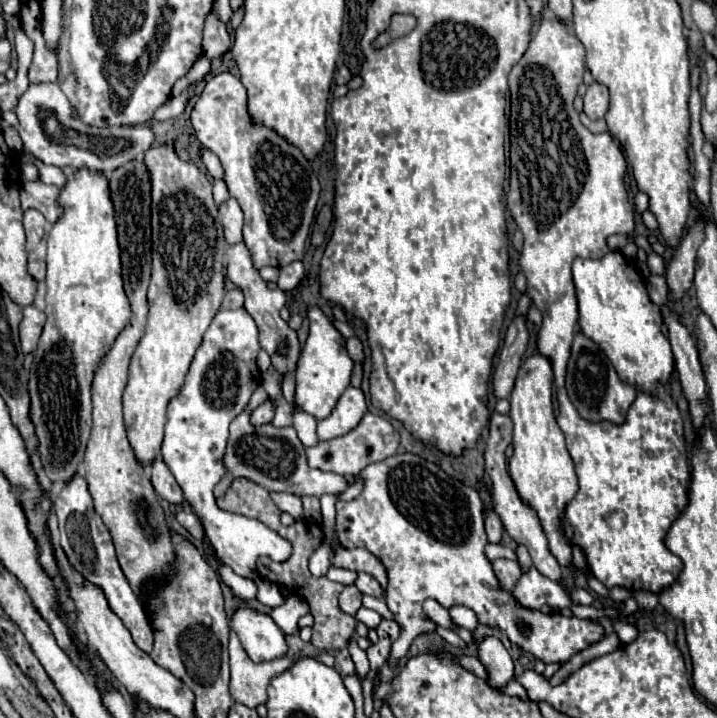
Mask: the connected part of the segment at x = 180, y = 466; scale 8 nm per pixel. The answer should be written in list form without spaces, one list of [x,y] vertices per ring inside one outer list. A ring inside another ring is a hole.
[[[219,310],[205,332],[201,346],[197,348],[181,392],[169,402],[169,420],[161,446],[163,462],[173,472],[185,500],[199,516],[219,560],[233,568],[235,574],[251,580],[255,560],[259,556],[285,562],[291,556],[293,546],[289,540],[259,520],[219,510],[215,504],[213,488],[223,476],[223,464],[219,458],[223,458],[223,450],[229,438],[229,424],[247,408],[253,390],[259,386],[261,374],[255,364],[259,350],[261,346],[257,340],[257,326],[247,310]]]

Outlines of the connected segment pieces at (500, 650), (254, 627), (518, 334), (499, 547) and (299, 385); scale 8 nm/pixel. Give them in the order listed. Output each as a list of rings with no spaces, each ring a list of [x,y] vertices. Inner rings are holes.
[[[489,636],[479,642],[479,660],[489,674],[487,684],[493,690],[501,690],[509,680],[513,680],[513,660],[497,638]]]
[[[241,608],[233,614],[231,628],[239,636],[247,656],[253,662],[267,662],[285,656],[287,644],[285,634],[271,620],[271,616]]]
[[[515,316],[513,324],[507,328],[505,334],[505,344],[501,348],[499,354],[499,362],[495,366],[495,374],[493,374],[493,390],[497,398],[509,398],[519,366],[521,366],[521,358],[525,354],[527,342],[529,342],[529,330],[525,326],[525,316]]]
[[[487,544],[485,546],[485,556],[487,556],[487,560],[491,560],[491,562],[495,562],[497,558],[515,558],[515,552],[513,550],[509,550],[509,548],[505,548],[503,544]]]
[[[309,308],[309,338],[301,350],[295,368],[295,408],[311,414],[315,420],[327,418],[339,400],[339,394],[349,386],[353,360],[345,350],[345,338],[325,318],[319,308]]]

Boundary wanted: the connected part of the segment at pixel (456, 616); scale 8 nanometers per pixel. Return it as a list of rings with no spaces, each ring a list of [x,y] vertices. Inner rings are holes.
[[[453,606],[449,610],[449,614],[451,614],[451,618],[453,618],[453,622],[457,626],[461,626],[461,628],[465,628],[469,632],[473,632],[477,628],[477,618],[475,618],[473,610],[467,610],[465,606]]]

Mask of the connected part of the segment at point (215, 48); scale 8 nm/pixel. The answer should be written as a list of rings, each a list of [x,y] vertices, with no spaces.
[[[215,8],[207,14],[205,20],[205,30],[203,30],[203,56],[207,56],[209,60],[213,58],[221,58],[231,46],[229,40],[229,32],[227,26],[219,20]]]

